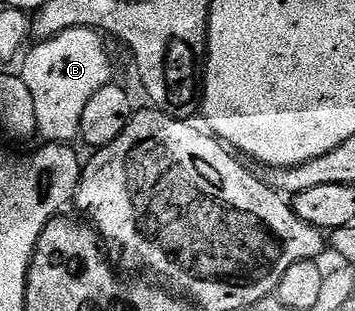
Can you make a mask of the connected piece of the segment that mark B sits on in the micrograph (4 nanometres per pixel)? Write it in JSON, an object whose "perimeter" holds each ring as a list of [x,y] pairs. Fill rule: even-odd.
{"perimeter":[[[80,26],[43,39],[23,57],[20,77],[35,101],[39,137],[50,144],[68,144],[79,137],[80,116],[100,87],[115,79],[114,66],[99,31]]]}

